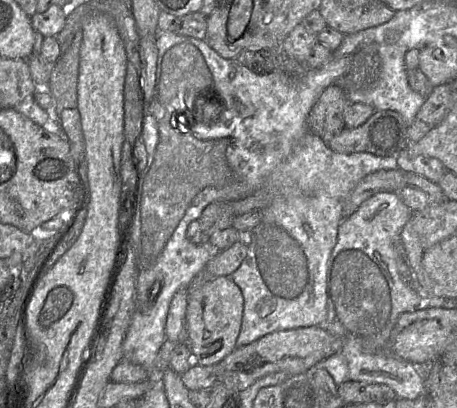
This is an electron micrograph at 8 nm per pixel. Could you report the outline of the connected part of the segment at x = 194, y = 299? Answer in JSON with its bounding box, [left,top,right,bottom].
[186,276,244,366]

